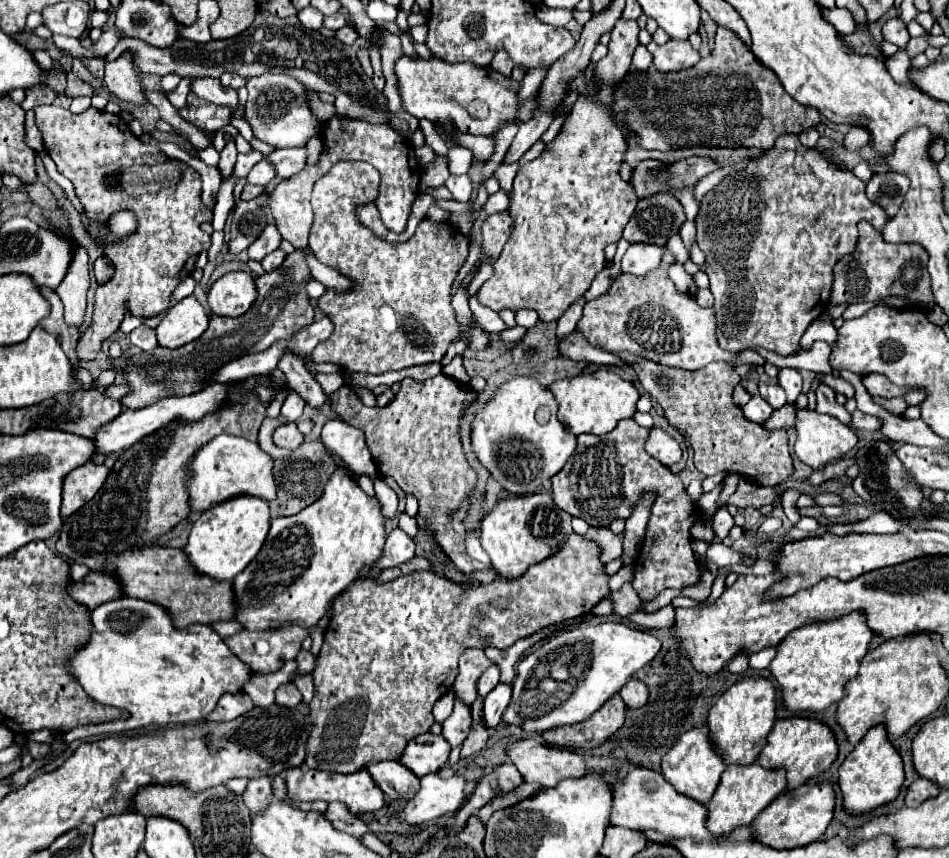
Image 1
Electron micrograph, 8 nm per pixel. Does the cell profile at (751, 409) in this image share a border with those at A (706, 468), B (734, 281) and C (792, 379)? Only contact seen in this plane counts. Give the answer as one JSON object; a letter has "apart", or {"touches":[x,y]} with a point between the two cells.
{"A":{"touches":[748,419]},"B":"apart","C":"apart"}

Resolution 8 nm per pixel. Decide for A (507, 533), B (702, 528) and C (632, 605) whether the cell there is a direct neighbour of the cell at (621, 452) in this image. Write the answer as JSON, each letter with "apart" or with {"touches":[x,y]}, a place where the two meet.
{"A":{"touches":[559,506]},"B":{"touches":[691,527]},"C":{"touches":[636,592]}}

